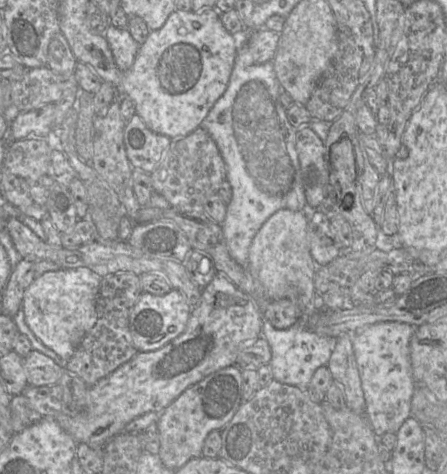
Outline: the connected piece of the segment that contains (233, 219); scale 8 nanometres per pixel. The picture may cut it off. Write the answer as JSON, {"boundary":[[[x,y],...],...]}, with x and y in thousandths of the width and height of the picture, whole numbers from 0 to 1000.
{"boundary":[[[528,118],[523,141],[515,160],[515,169],[503,190],[501,198],[483,213],[479,224],[472,228],[468,241],[461,245],[452,264],[465,283],[474,289],[481,297],[497,333],[503,342],[506,350],[506,380],[515,386],[519,397],[519,420],[515,428],[508,432],[508,445],[501,466],[494,473],[499,496],[503,500],[503,508],[508,515],[508,523],[512,530],[515,540],[541,563],[555,565],[555,540],[557,540],[557,523],[564,513],[564,506],[573,492],[579,487],[584,477],[591,468],[609,456],[615,447],[626,441],[647,441],[653,445],[680,445],[687,451],[694,451],[694,445],[687,439],[678,378],[667,335],[667,325],[662,319],[662,276],[664,272],[658,270],[642,251],[642,238],[635,230],[633,222],[626,215],[626,198],[631,186],[629,179],[617,162],[615,148],[611,133],[595,131],[588,135],[577,137],[557,137],[541,133],[535,124],[535,118]]]}

